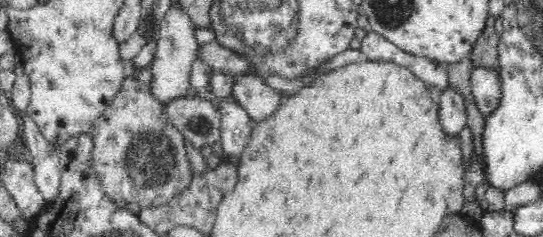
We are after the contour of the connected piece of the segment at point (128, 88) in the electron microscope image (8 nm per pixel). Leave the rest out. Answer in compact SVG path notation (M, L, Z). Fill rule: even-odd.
M127 77L121 91L114 95L105 111L93 121L90 134L93 136L93 167L100 175L104 190L117 202L137 203L143 208L163 206L171 198L186 190L193 180L190 163L186 157L184 135L173 125L166 112L166 106L149 93L150 85Z

